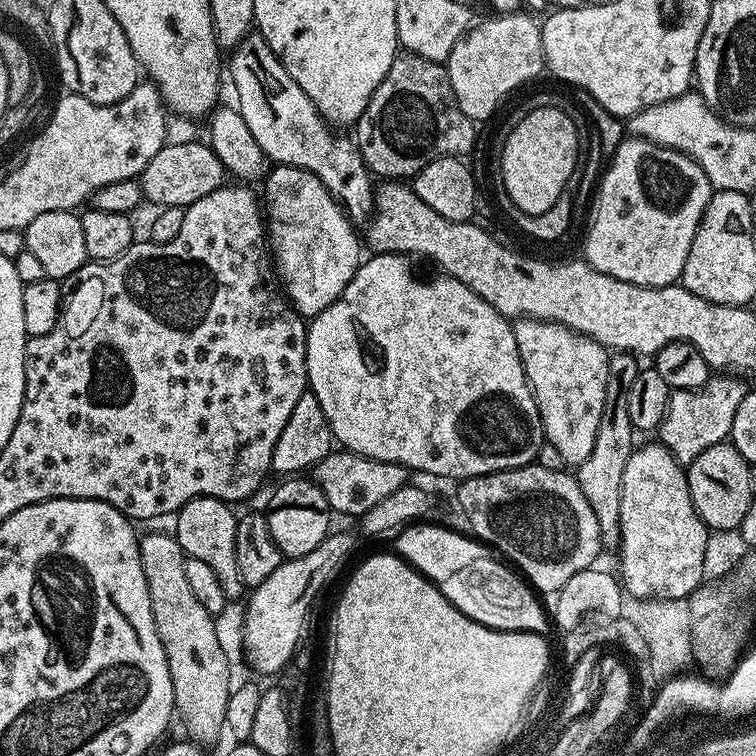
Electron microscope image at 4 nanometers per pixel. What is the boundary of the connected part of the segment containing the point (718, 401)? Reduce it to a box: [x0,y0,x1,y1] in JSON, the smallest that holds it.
[658,374,746,466]

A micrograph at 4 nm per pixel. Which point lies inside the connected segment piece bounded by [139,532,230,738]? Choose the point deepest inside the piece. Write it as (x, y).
(198, 666)

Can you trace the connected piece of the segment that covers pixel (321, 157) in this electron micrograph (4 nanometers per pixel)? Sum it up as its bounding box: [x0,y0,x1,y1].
[231,35,376,225]

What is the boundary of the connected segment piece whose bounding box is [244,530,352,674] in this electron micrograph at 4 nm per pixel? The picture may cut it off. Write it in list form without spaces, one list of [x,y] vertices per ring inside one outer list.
[[[329,531],[327,538],[318,542],[310,554],[285,559],[266,582],[251,589],[246,600],[248,609],[244,612],[244,648],[249,662],[258,671],[279,674],[288,667],[301,643],[304,619],[312,608],[312,599],[323,590],[327,580],[334,579],[343,570],[344,563],[352,556],[349,544],[348,533]]]

